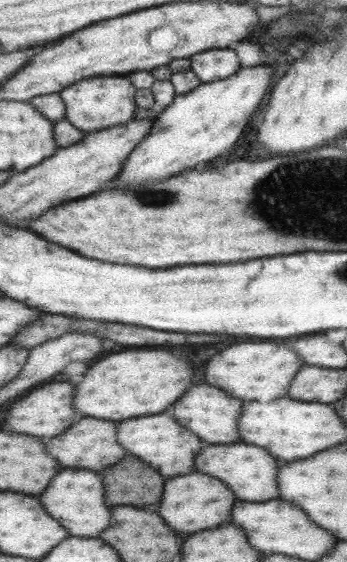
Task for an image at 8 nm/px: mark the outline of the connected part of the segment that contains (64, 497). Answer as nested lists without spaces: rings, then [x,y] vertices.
[[[84,468],[62,469],[42,493],[42,507],[50,513],[70,535],[76,537],[98,537],[108,525],[112,506],[104,503],[104,481],[100,473]]]

